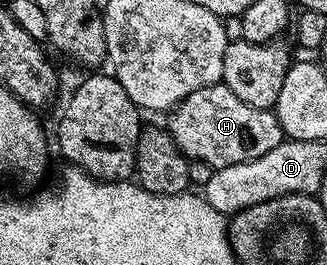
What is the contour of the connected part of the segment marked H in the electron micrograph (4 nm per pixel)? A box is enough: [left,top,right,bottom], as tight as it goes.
[168,82,284,168]

